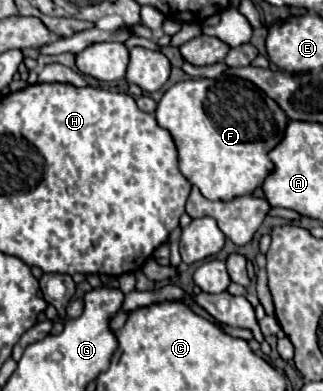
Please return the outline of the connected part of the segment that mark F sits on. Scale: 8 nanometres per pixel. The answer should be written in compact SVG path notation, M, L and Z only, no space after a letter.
M230 74L174 84L158 102L156 120L174 138L186 180L208 200L222 202L252 194L264 184L274 170L268 152L280 144L288 126L288 116L268 94Z

